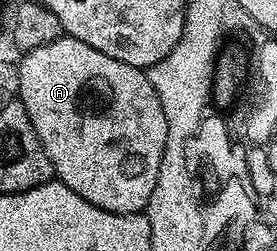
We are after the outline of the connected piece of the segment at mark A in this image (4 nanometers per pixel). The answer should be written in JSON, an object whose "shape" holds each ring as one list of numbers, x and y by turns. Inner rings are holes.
{"shape":[[62,34,60,39,51,41,51,45,39,45,39,49,24,52,20,60,17,72,19,73,19,89,17,94,23,109,27,109,27,117,31,117,31,125,47,153,47,157,53,166,54,176,60,182,66,183,79,197,91,201,104,211,110,211,116,215,135,215,144,212,151,189,155,189,155,177,159,177,159,161,163,161,163,149,167,141,167,119,163,117,163,107,159,105,159,97,151,85,148,74,140,67,132,67,123,61,115,61,115,57,107,57,107,53,99,53,99,49,91,49,83,41,73,39,67,34]]}

